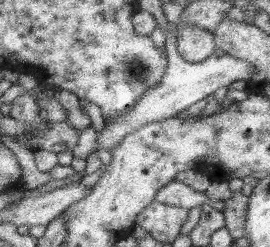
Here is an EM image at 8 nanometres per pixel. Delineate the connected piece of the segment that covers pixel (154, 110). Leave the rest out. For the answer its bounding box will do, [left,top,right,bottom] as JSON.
[94,35,253,153]

